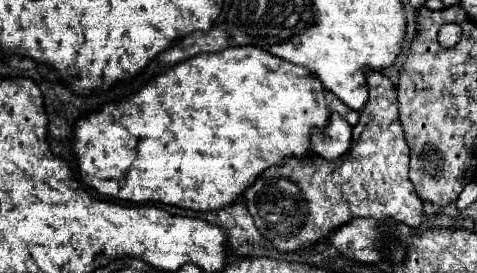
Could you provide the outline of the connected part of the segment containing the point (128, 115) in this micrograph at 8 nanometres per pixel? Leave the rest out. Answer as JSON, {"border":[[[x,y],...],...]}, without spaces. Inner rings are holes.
{"border":[[[230,46],[222,52],[214,52],[214,54],[204,54],[204,56],[194,56],[186,62],[176,64],[174,68],[166,70],[164,74],[156,76],[154,80],[150,80],[142,90],[138,90],[136,94],[132,94],[130,98],[126,98],[120,104],[108,104],[98,112],[90,112],[90,116],[84,116],[76,122],[76,130],[74,130],[74,154],[80,166],[80,176],[82,180],[92,186],[94,190],[98,190],[104,196],[112,196],[118,200],[126,200],[126,202],[136,202],[136,204],[146,204],[146,202],[160,202],[160,204],[170,204],[170,206],[178,206],[184,210],[194,210],[194,212],[208,212],[208,210],[220,210],[224,206],[230,206],[238,196],[244,194],[246,188],[250,188],[256,178],[270,166],[280,166],[288,156],[294,158],[308,158],[312,154],[312,132],[316,128],[324,130],[328,124],[330,112],[324,100],[324,88],[322,82],[318,80],[318,76],[314,72],[310,72],[304,66],[296,66],[292,62],[280,60],[278,56],[272,56],[268,52],[264,52],[262,48],[254,48],[254,46]]]}

